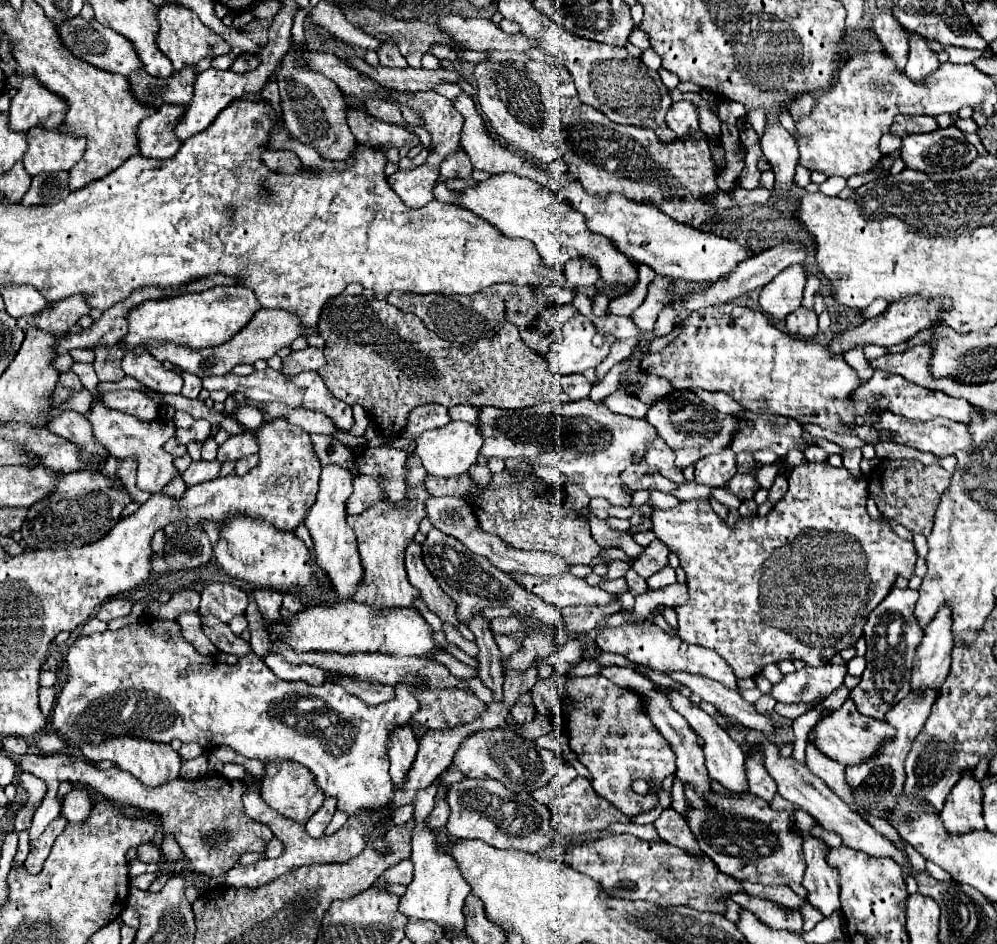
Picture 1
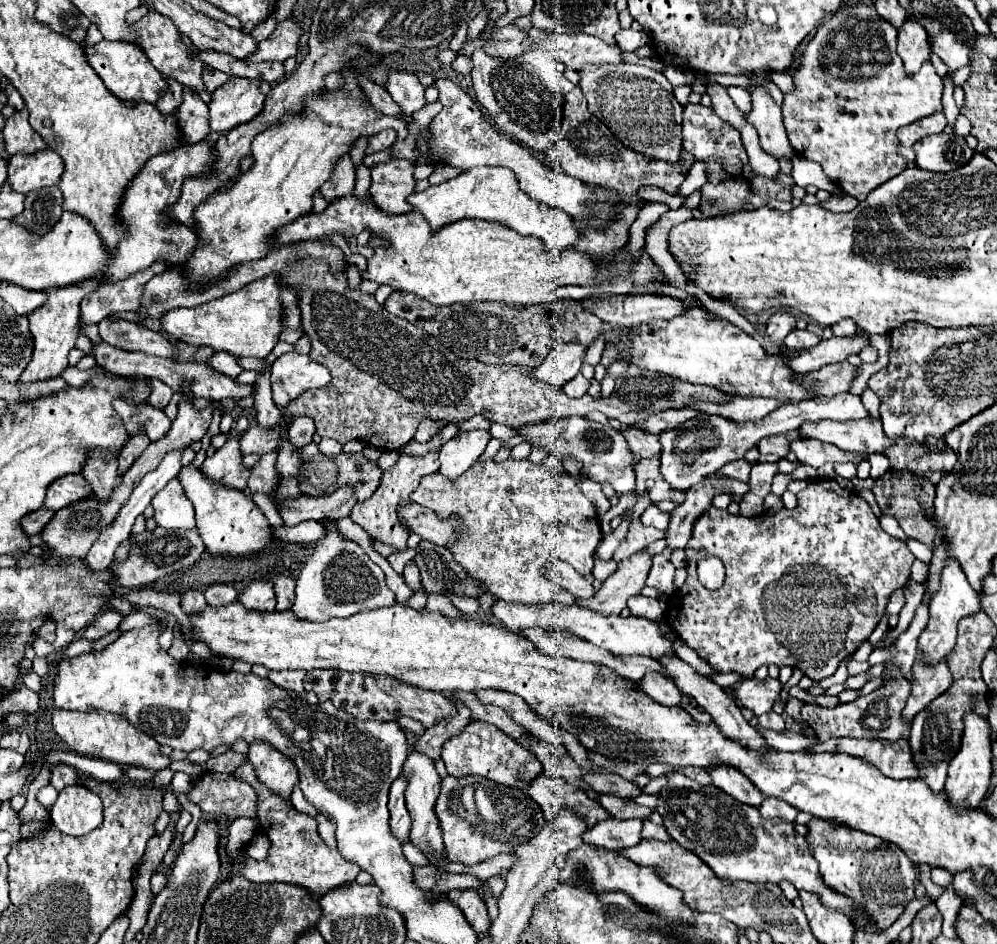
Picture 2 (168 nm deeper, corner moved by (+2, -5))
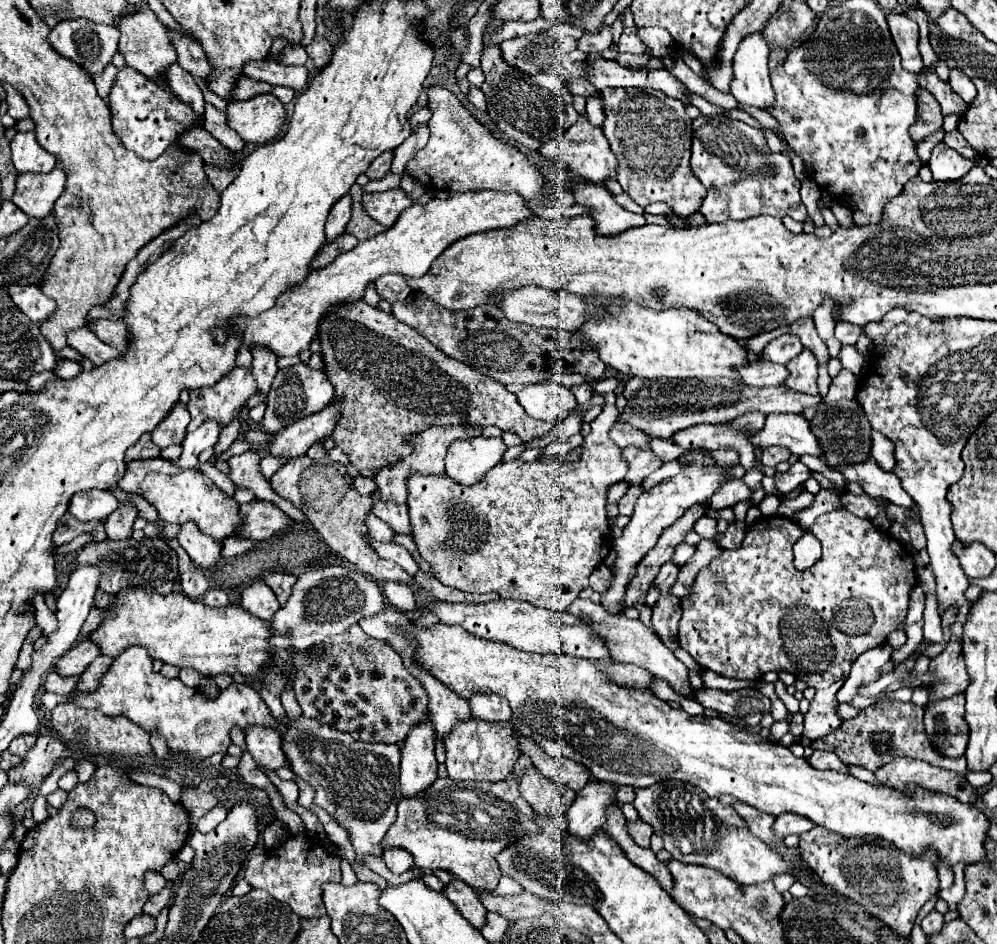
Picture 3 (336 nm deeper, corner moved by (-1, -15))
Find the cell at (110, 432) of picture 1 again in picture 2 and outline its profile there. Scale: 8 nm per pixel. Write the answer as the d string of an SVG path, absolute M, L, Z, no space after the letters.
M173 478L173 482L169 482L169 486L165 486L165 490L161 490L161 494L157 494L151 504L155 508L155 520L159 526L171 530L195 528L193 504L189 502L189 498L185 498L183 486L181 482L177 482L177 478Z

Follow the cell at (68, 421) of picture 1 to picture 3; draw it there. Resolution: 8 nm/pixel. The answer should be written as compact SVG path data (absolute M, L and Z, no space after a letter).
M122 500L118 502L118 508L116 512L112 512L106 522L104 522L104 530L106 530L106 536L110 540L124 540L124 538L130 538L132 536L132 524L138 516L138 510L132 506L130 500Z

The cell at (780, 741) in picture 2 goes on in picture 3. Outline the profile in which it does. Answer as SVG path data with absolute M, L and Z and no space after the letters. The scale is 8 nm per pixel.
M814 750L812 756L808 758L808 762L816 768L816 770L838 770L838 772L844 772L848 774L844 762L832 754L832 752L824 752L824 750Z

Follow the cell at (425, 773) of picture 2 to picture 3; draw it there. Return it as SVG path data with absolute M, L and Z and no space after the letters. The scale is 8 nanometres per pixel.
M428 718L410 730L402 748L402 768L400 768L400 792L404 798L412 798L424 792L438 778L434 740L436 732Z

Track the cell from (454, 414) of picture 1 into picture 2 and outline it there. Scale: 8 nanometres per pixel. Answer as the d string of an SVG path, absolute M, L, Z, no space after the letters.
M491 424L489 432L491 432L493 438L499 438L499 440L503 440L503 442L505 442L505 440L511 440L513 436L519 434L517 428L509 428L509 426L505 426L505 424Z

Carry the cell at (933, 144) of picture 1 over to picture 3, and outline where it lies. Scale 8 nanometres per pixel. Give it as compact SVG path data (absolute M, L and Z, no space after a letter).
M944 142L936 144L932 150L932 156L928 160L928 168L932 170L934 180L942 182L952 182L960 180L976 162L972 158L964 158L956 150L948 148Z

